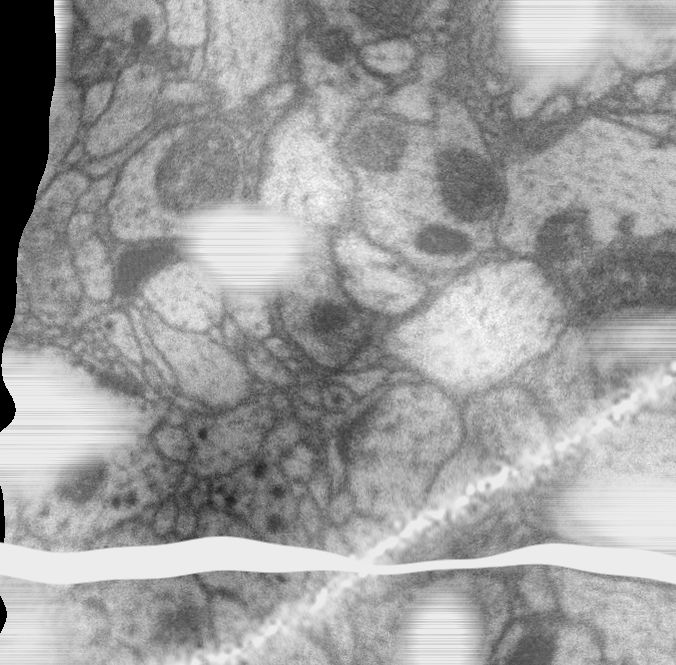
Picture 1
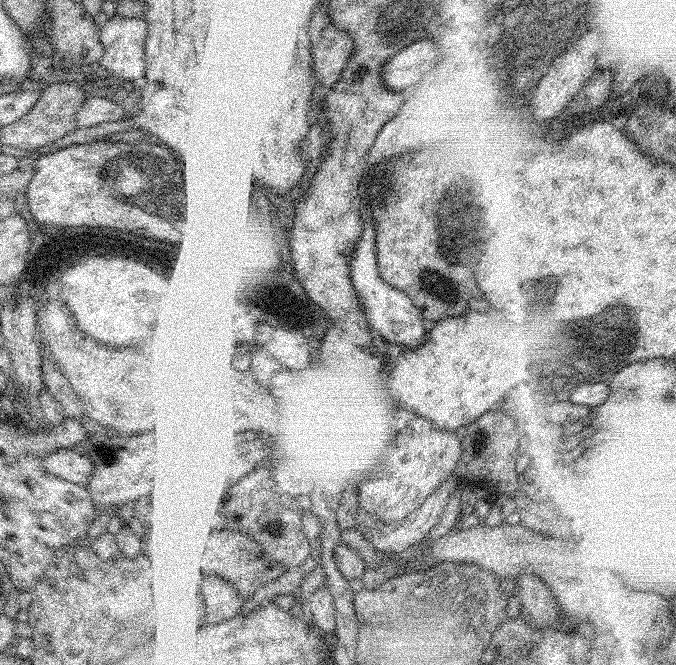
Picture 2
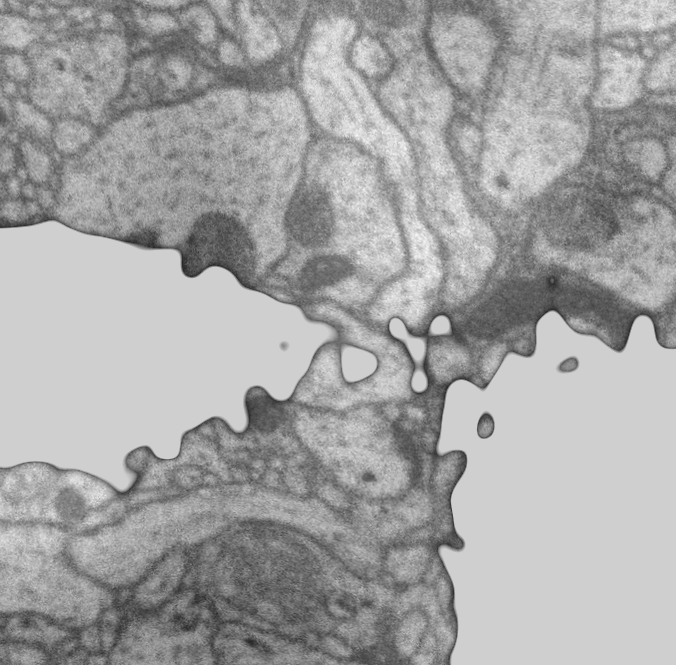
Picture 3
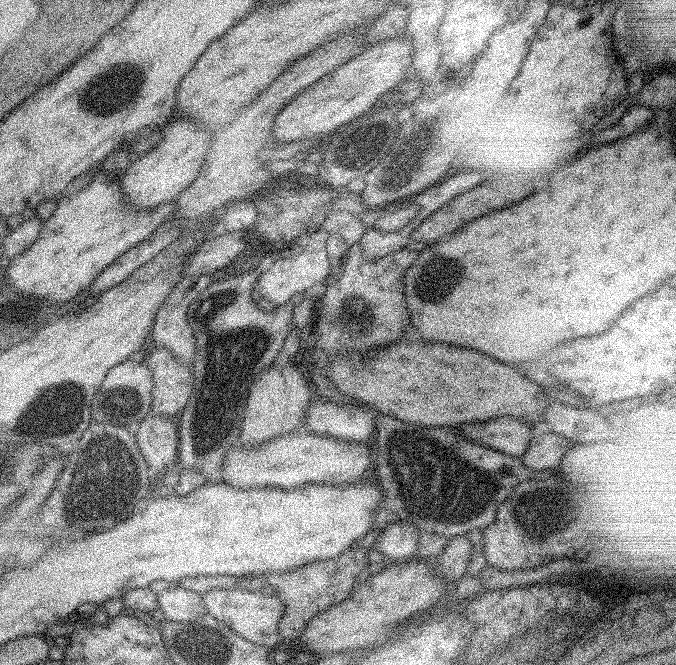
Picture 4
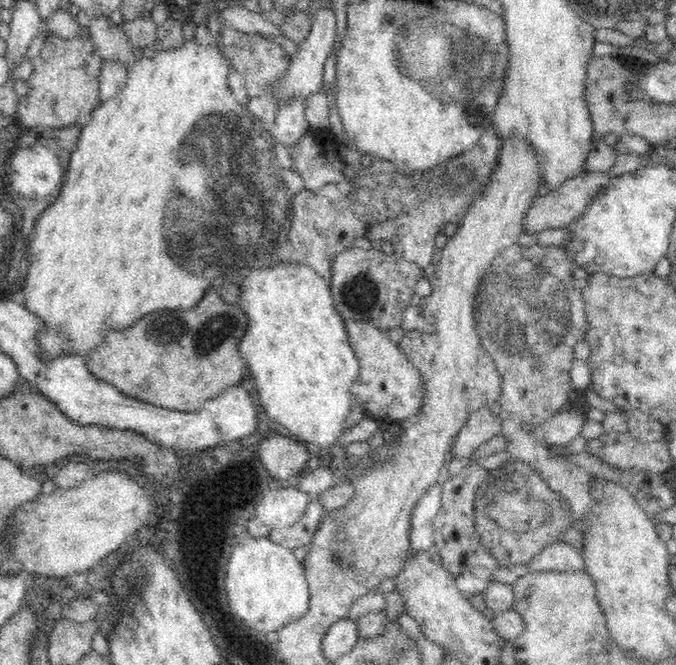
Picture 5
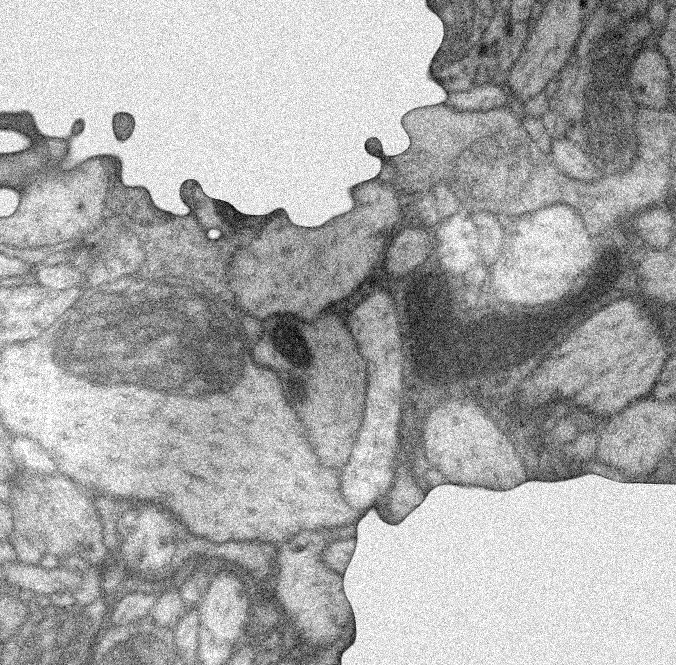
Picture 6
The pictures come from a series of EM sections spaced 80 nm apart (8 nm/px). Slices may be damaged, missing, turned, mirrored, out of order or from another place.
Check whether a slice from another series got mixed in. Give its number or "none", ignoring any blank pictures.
4

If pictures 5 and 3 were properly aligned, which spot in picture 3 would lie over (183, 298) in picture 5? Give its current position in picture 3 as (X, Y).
(276, 242)

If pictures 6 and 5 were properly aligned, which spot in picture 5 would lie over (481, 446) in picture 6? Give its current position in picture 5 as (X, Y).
(115, 526)

